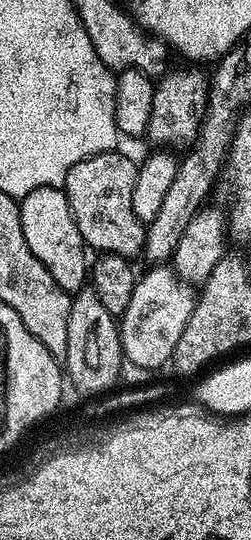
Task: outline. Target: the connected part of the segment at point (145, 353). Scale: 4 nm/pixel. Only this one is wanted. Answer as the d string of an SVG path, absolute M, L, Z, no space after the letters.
M153 265L148 268L150 271L146 275L142 274L138 278L135 289L131 293L131 301L127 309L119 317L121 328L121 349L126 360L129 359L137 367L142 367L145 371L153 371L156 367L161 367L170 362L173 358L173 350L183 334L183 329L193 312L195 302L195 291L190 284L184 282L180 275L169 265Z

